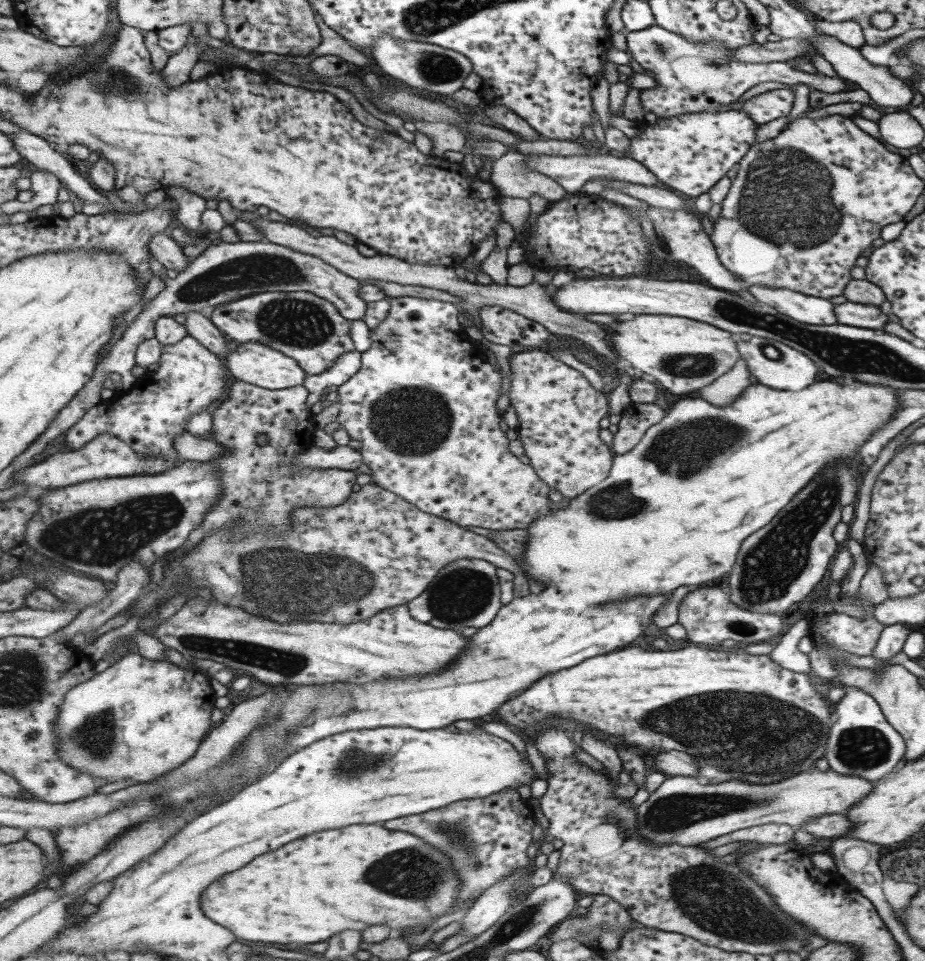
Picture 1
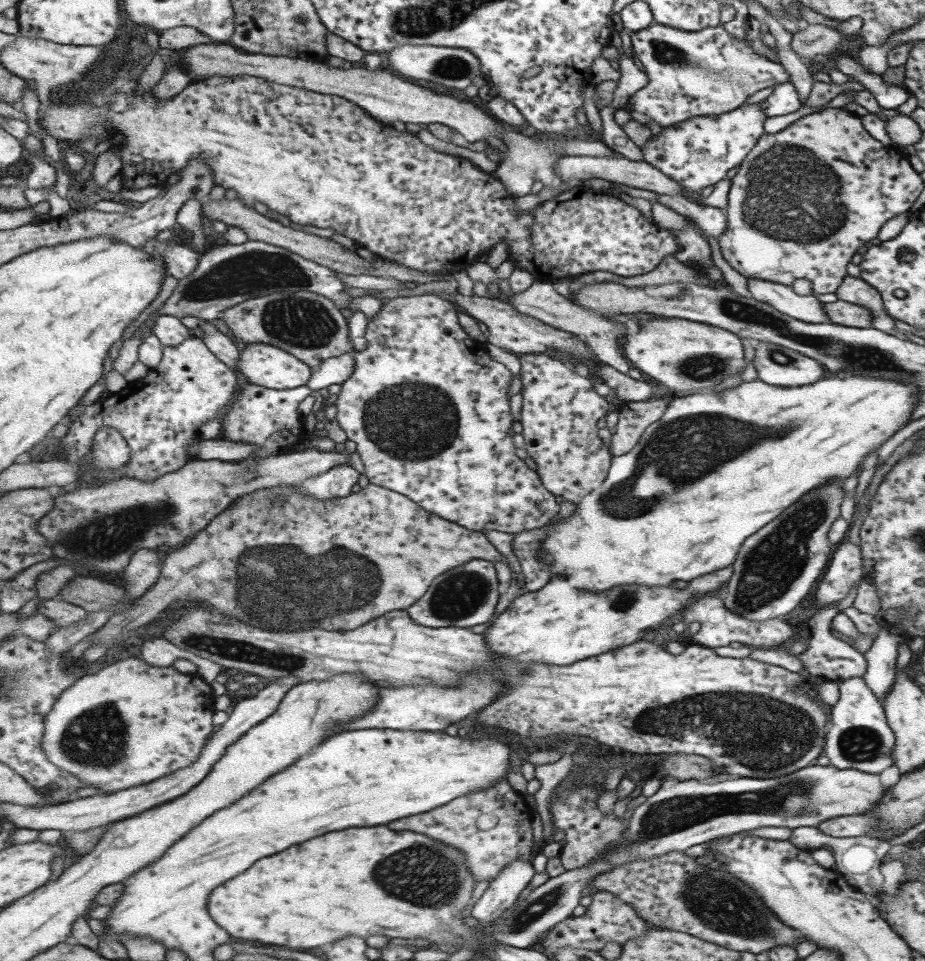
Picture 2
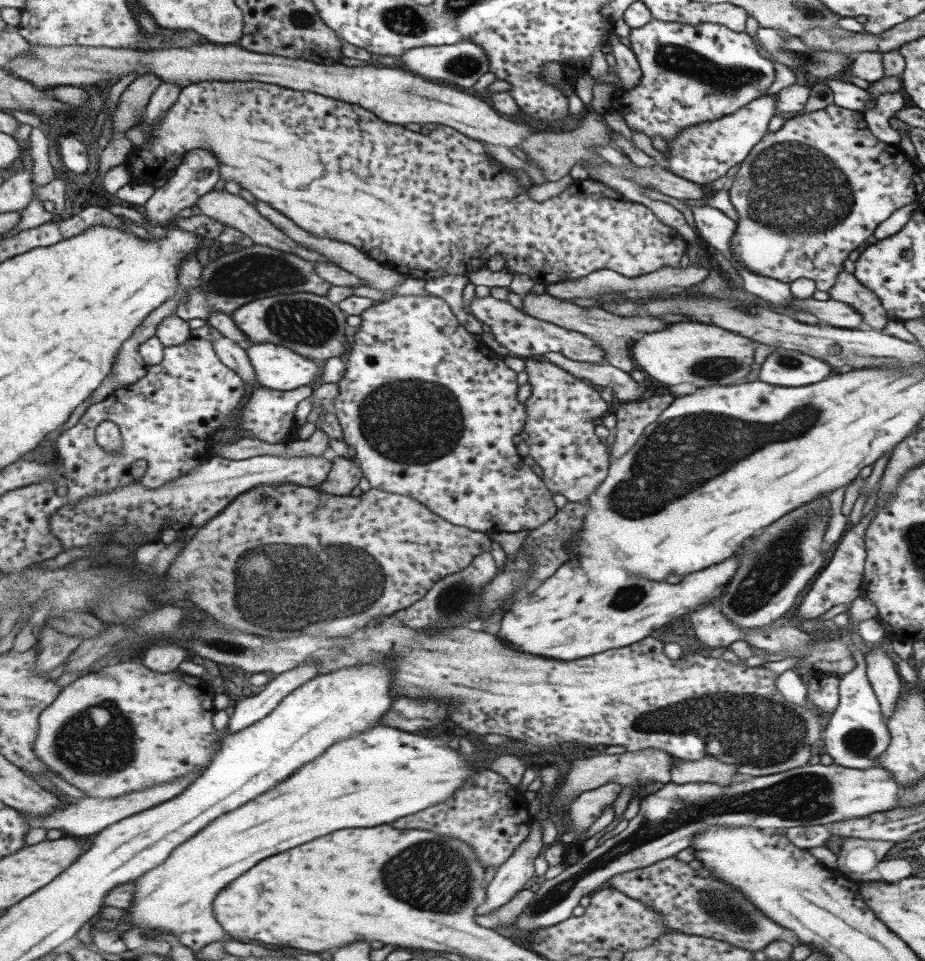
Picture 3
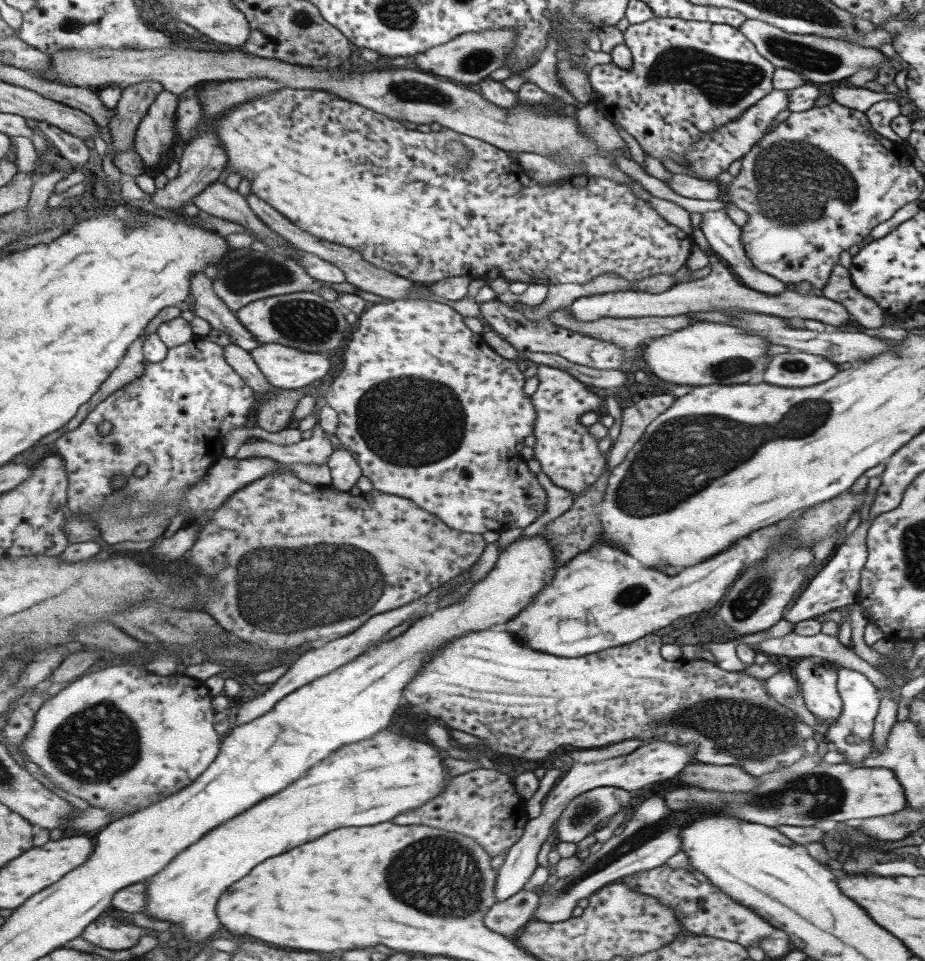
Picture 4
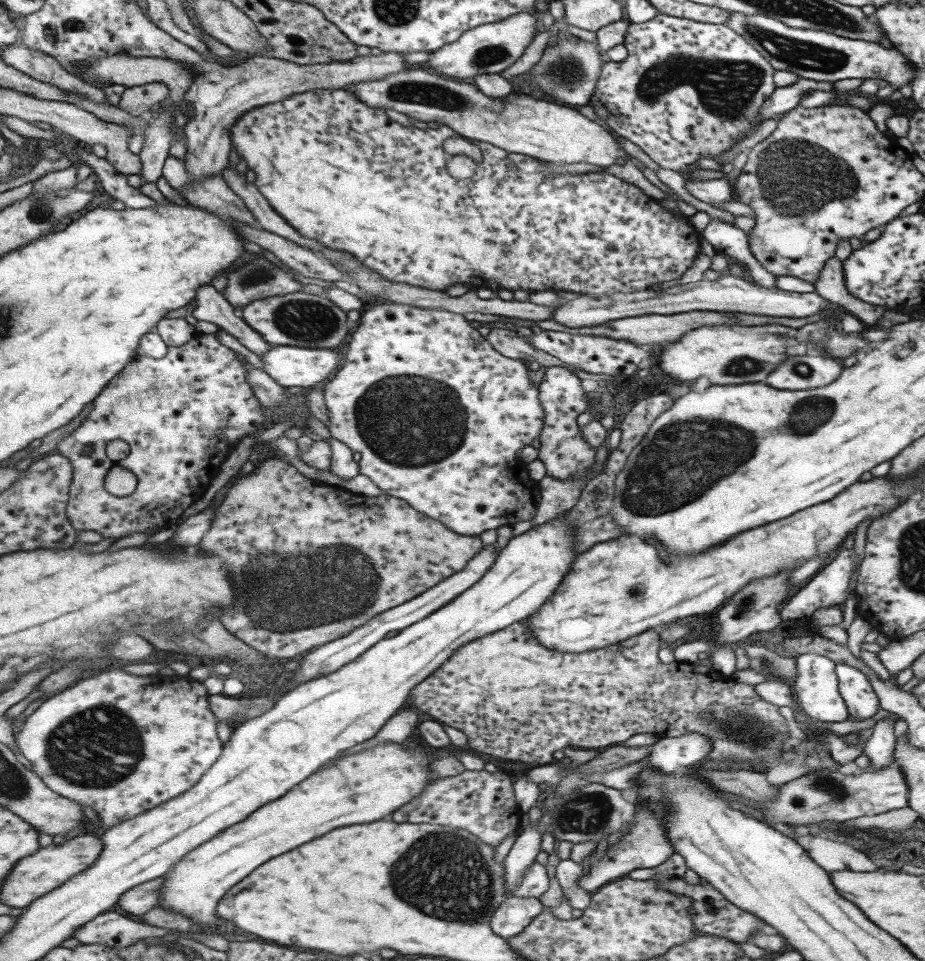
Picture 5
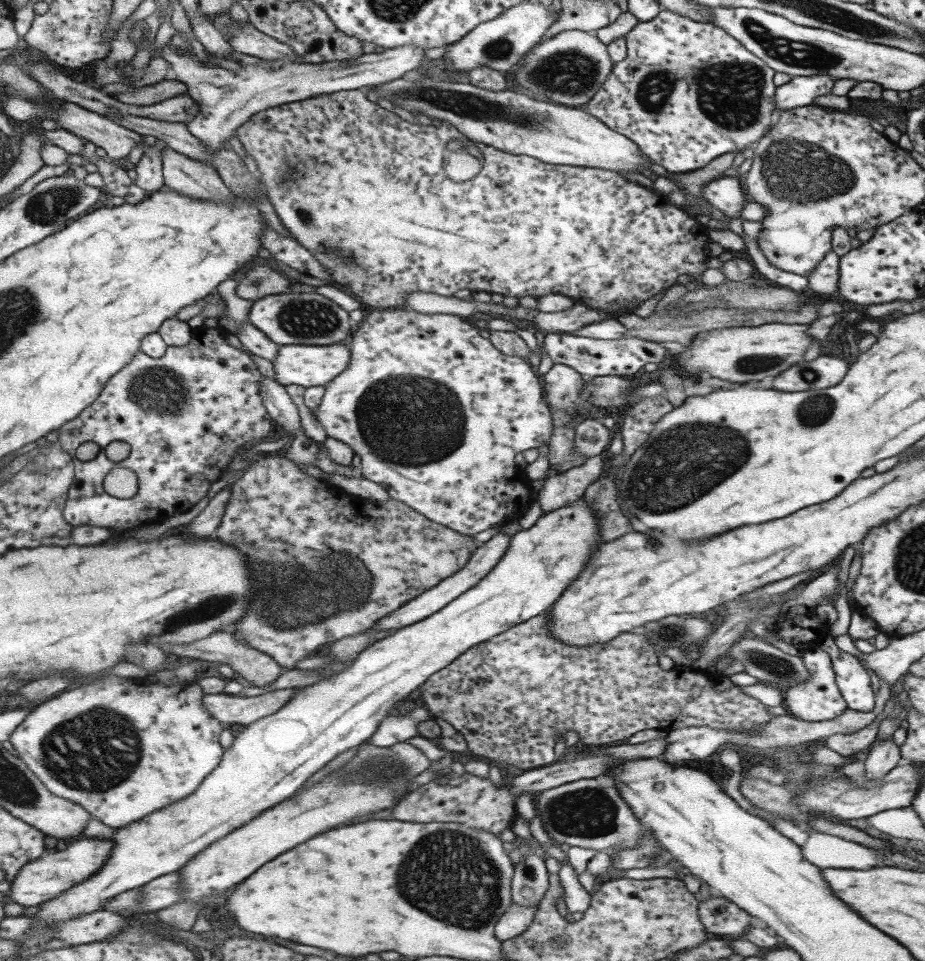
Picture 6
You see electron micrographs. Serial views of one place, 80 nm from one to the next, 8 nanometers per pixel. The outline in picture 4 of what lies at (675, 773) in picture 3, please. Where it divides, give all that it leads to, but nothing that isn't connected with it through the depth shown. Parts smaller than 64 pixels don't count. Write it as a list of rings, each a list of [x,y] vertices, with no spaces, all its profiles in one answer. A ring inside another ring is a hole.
[[[689,763],[679,773],[679,780],[689,787],[703,787],[721,792],[747,792],[758,785],[758,777],[735,765]]]

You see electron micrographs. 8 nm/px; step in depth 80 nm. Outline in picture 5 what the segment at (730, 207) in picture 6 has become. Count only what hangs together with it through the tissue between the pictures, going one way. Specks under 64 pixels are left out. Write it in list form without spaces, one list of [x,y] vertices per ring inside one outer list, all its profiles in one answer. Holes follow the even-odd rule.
[[[683,175],[685,190],[695,198],[709,205],[733,201],[733,182],[730,178],[695,181]]]

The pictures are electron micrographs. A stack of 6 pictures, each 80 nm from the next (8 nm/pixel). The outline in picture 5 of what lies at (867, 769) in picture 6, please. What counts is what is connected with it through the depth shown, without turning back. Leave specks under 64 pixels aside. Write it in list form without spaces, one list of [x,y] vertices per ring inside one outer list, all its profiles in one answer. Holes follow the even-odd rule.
[[[889,717],[879,719],[873,726],[871,737],[865,743],[862,754],[869,759],[871,768],[879,770],[893,766],[893,724],[895,720]]]

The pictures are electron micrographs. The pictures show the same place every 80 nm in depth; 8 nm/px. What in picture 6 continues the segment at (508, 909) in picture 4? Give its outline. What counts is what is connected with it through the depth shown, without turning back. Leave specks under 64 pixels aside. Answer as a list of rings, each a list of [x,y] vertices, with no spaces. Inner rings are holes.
[[[514,902],[496,924],[496,937],[506,941],[525,932],[536,918],[537,906],[521,906]]]

